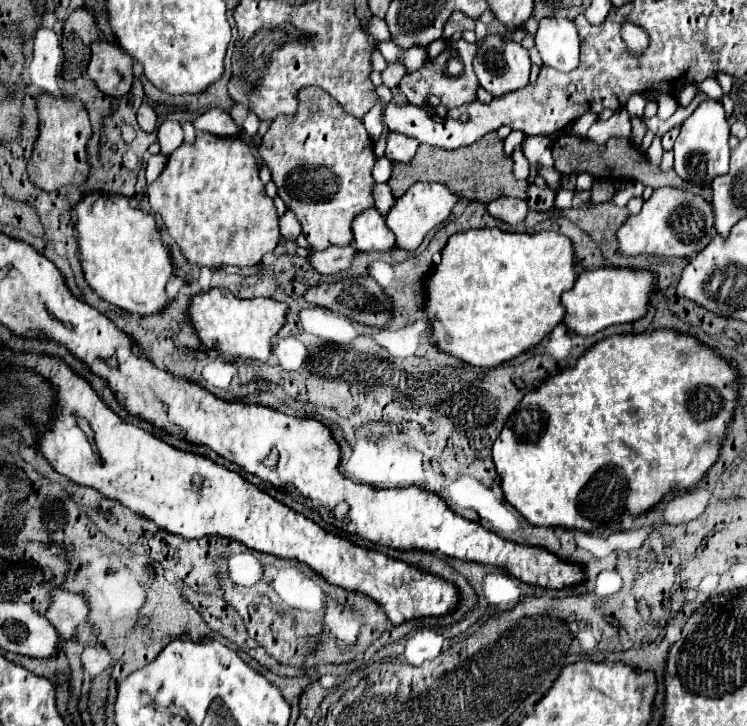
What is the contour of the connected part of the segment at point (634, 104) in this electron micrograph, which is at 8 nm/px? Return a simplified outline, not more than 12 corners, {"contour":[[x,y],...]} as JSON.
{"contour":[[642,93],[632,95],[626,103],[630,117],[642,117],[646,101]]}

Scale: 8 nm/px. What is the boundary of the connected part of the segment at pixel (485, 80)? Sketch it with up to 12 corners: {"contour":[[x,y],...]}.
{"contour":[[500,33],[478,43],[474,73],[494,97],[522,89],[528,51]]}

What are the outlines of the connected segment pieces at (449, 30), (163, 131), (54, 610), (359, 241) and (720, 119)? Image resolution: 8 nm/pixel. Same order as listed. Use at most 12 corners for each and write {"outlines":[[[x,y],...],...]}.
{"outlines":[[[452,13],[444,35],[475,30],[475,20],[462,13]],[[178,121],[158,127],[160,153],[170,155],[184,141]],[[52,591],[46,617],[62,639],[84,625],[88,605],[82,595]],[[374,207],[354,217],[358,251],[396,245],[386,219]],[[708,99],[674,143],[676,173],[696,187],[728,173],[730,123]]]}

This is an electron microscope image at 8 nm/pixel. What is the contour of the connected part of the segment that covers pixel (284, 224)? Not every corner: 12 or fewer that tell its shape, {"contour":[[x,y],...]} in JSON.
{"contour":[[292,211],[280,217],[280,235],[296,239],[300,223]]}

